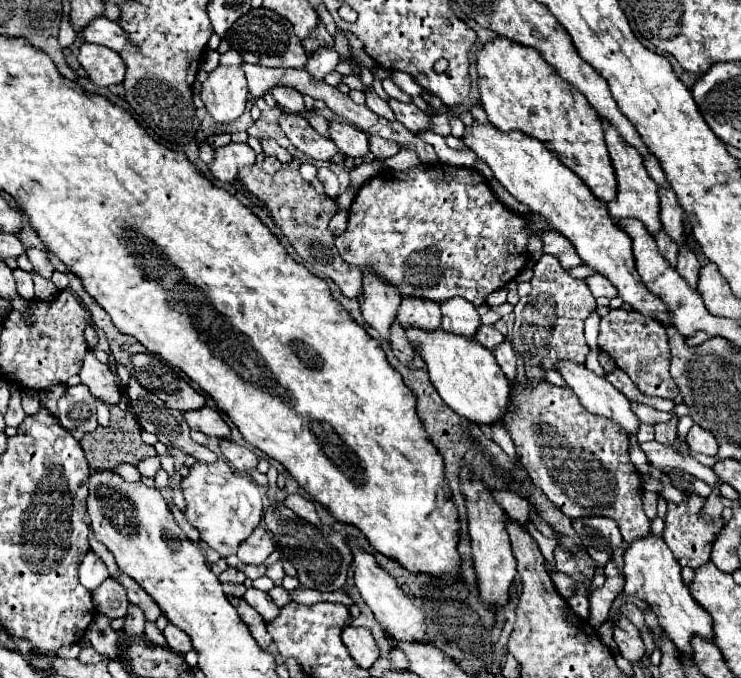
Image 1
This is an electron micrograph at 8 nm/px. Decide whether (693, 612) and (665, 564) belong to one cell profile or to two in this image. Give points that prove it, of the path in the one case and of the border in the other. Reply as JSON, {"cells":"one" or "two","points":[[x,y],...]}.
{"cells":"one","points":[[668,583]]}

